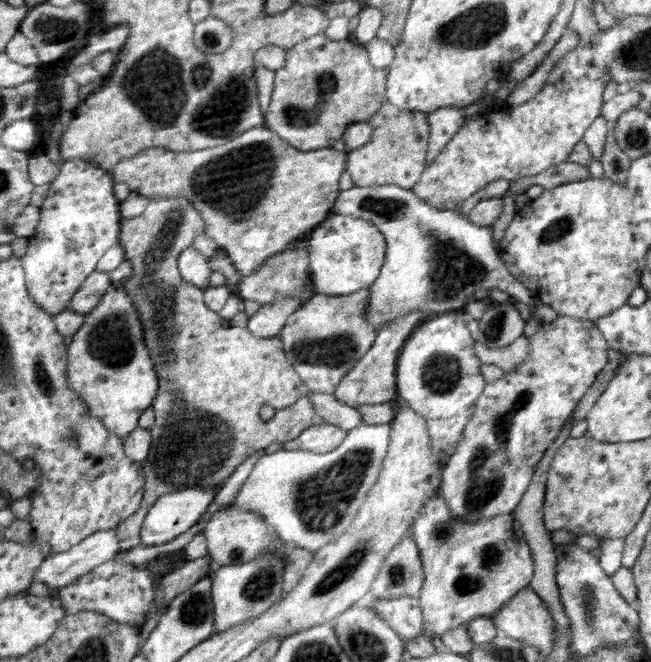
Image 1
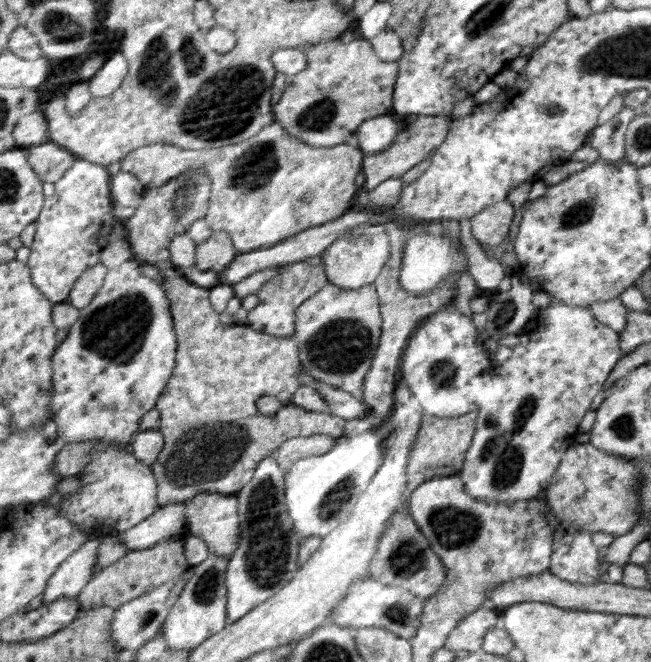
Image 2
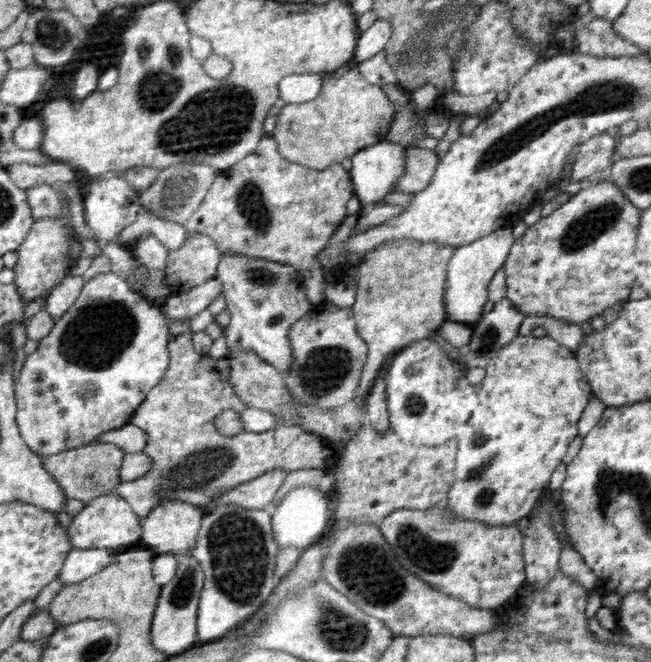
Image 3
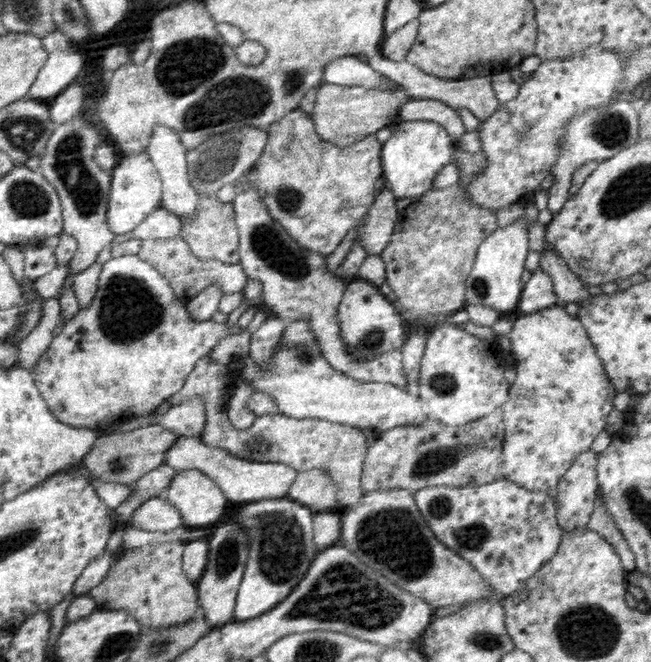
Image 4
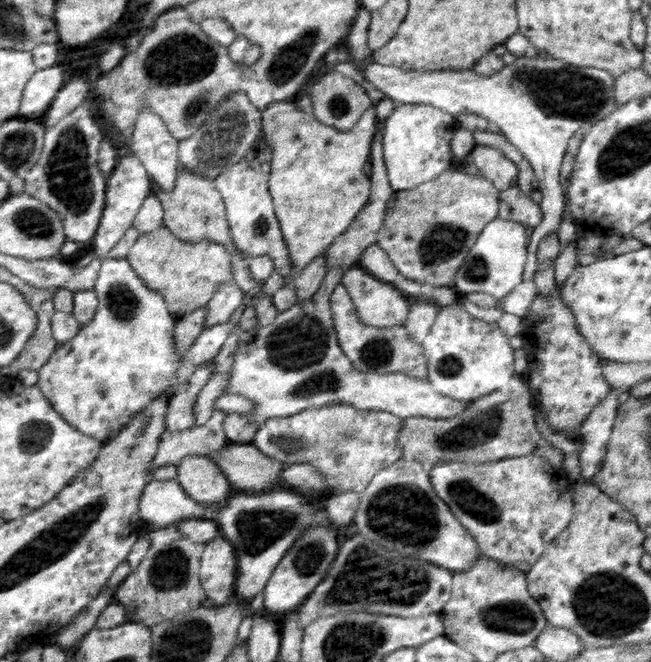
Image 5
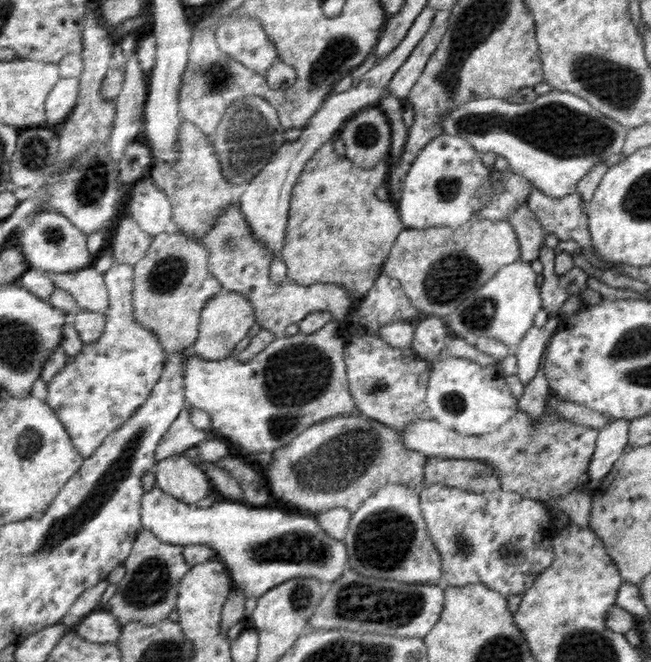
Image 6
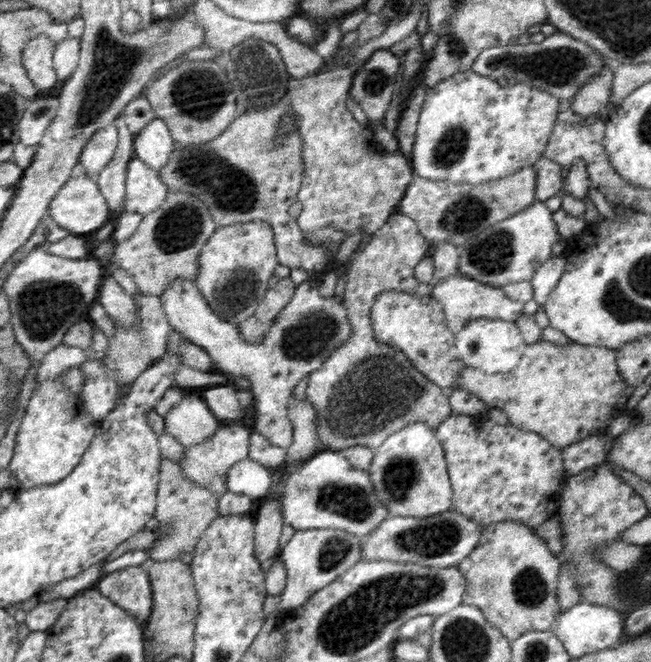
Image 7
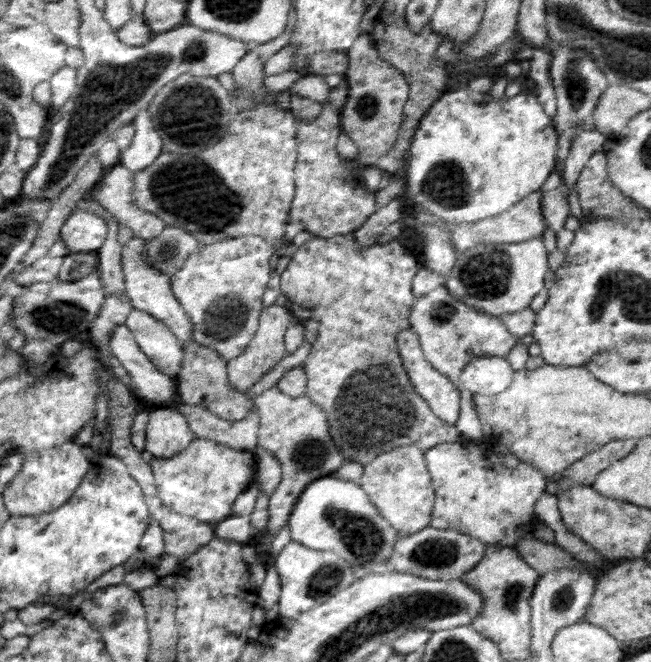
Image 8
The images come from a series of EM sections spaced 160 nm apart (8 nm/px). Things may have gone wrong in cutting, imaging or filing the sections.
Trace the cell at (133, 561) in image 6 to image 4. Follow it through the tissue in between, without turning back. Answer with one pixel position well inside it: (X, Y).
(149, 581)

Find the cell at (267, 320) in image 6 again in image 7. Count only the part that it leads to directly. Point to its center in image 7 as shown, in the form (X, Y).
(251, 174)

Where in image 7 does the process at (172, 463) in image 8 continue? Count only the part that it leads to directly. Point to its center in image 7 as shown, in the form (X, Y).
(206, 464)

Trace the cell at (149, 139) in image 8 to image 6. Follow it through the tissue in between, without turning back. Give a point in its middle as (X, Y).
(149, 207)

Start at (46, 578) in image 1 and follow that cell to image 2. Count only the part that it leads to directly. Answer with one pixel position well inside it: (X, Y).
(75, 576)

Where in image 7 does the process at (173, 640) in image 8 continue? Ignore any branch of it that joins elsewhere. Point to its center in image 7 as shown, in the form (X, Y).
(171, 633)

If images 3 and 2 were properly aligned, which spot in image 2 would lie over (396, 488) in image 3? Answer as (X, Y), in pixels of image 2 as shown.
(428, 457)

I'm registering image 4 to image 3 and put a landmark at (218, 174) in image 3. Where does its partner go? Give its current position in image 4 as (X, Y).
(241, 158)

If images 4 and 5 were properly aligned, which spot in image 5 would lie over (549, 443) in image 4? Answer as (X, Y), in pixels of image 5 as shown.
(556, 419)

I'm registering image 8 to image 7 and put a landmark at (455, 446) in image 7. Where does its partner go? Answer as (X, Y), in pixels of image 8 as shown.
(442, 471)

